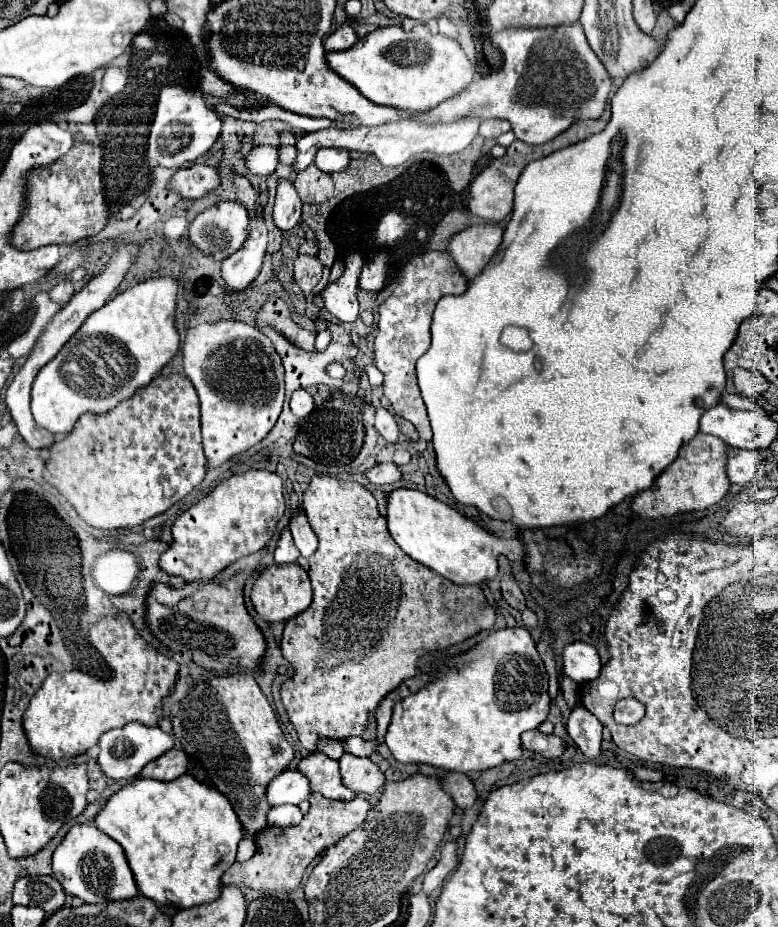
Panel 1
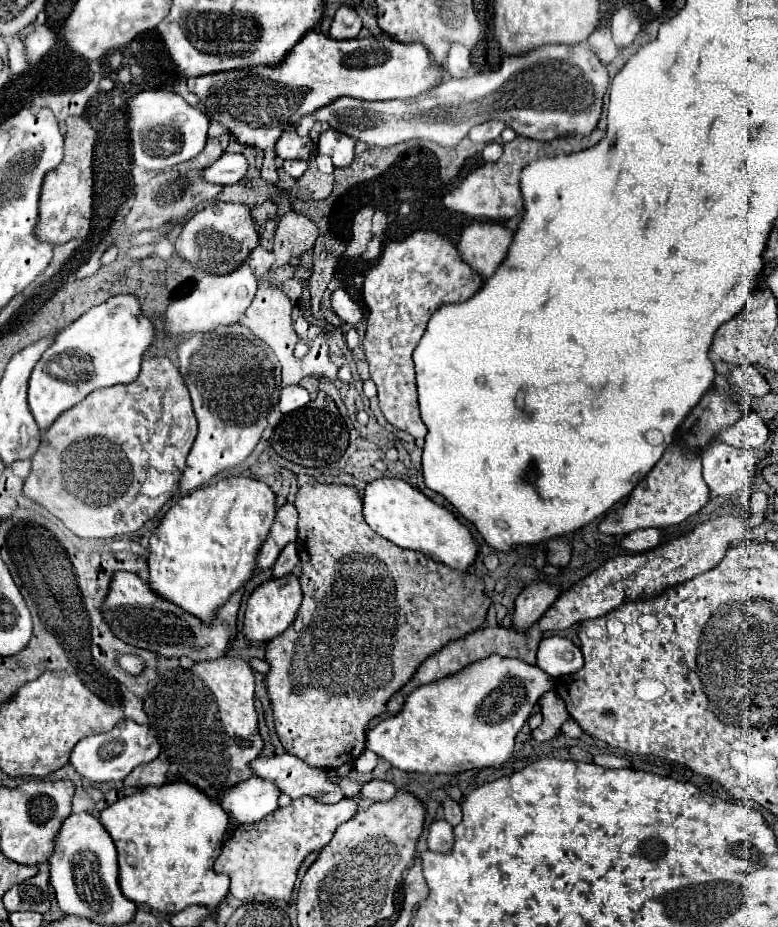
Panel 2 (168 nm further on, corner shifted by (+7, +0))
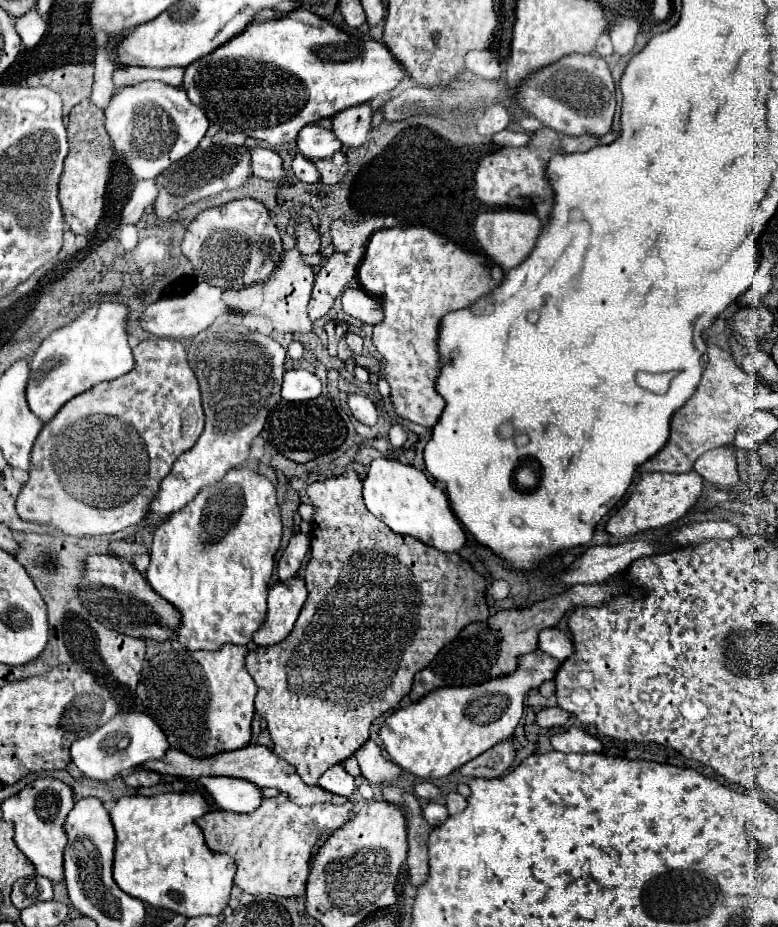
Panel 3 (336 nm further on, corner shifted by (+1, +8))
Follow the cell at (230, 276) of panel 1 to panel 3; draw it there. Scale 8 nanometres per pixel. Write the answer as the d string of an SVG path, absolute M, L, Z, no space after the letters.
M208 282L196 284L194 290L190 290L184 296L172 296L172 298L160 298L154 304L148 304L144 312L140 314L140 326L152 336L164 336L164 338L194 338L202 330L206 330L218 316L228 314L230 308L224 304L222 294L226 288L210 286Z

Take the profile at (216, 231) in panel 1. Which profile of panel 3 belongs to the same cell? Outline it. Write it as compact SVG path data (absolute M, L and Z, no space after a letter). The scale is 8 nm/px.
M252 198L204 210L190 222L182 242L182 254L192 262L196 276L222 288L244 288L266 280L280 264L282 252L282 236L268 208Z

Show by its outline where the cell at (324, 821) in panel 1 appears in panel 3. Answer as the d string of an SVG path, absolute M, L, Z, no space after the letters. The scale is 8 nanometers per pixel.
M284 794L264 798L264 804L256 812L236 814L224 810L212 810L204 814L196 824L202 828L206 844L216 852L226 852L236 860L234 884L248 894L274 894L280 898L298 898L306 894L308 862L314 844L322 834L340 828L352 812L352 802L342 806L314 804L298 806Z

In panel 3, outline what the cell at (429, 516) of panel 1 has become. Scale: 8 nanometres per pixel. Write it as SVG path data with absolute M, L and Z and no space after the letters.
M388 458L372 460L364 480L364 502L378 520L382 520L398 534L414 536L416 540L442 552L458 552L466 544L466 534L452 516L446 494L434 486L424 472L410 464Z

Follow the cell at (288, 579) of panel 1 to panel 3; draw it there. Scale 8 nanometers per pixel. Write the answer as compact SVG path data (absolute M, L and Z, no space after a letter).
M298 576L272 586L268 596L268 618L264 626L254 634L254 642L258 646L272 646L282 642L292 632L306 596L306 584Z

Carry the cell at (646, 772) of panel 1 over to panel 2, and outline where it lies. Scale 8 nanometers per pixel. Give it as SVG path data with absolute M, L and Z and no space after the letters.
M598 754L594 756L594 762L604 768L632 768L632 764L624 756L616 756L616 754Z

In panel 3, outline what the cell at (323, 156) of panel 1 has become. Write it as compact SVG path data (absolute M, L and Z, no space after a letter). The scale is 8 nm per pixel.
M370 102L346 108L344 112L332 116L332 132L344 146L362 146L372 128L372 114L374 108Z

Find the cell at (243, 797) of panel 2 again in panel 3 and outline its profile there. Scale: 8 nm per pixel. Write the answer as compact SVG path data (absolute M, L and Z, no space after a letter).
M206 776L200 778L202 788L212 802L230 812L252 812L262 804L262 794L256 784L228 776Z

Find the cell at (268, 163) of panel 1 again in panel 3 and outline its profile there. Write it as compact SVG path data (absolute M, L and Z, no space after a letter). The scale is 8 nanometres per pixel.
M308 124L298 134L298 150L308 160L320 160L320 158L332 158L336 152L340 152L342 144L336 140L336 136L330 130L324 130L318 124Z

